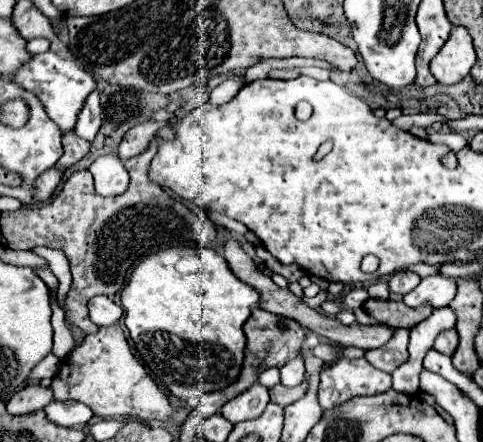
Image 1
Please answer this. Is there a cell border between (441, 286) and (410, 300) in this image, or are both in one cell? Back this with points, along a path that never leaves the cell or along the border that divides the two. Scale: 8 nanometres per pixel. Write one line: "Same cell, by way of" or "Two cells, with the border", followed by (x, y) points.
Same cell, by way of (413, 301)

